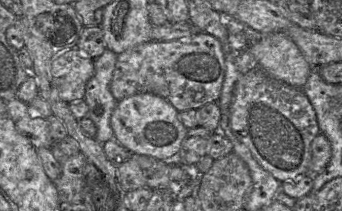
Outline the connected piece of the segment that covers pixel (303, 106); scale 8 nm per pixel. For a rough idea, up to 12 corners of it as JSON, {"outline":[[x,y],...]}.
{"outline":[[256,66],[237,81],[236,138],[276,180],[309,173],[320,130],[302,88]]}

